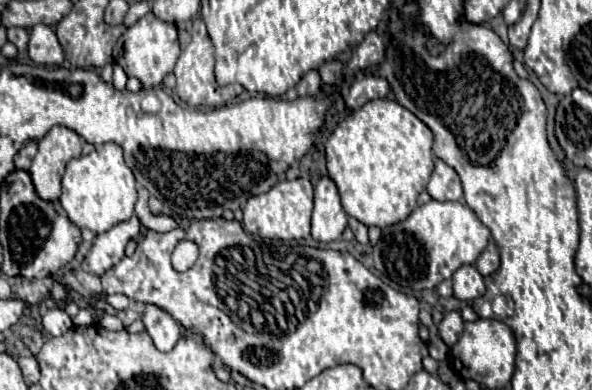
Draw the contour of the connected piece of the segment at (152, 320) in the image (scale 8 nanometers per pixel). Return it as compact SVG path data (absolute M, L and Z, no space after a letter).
M149 304L147 312L143 314L143 322L147 328L147 334L153 338L157 350L169 352L175 348L175 344L181 338L181 326L161 308Z

